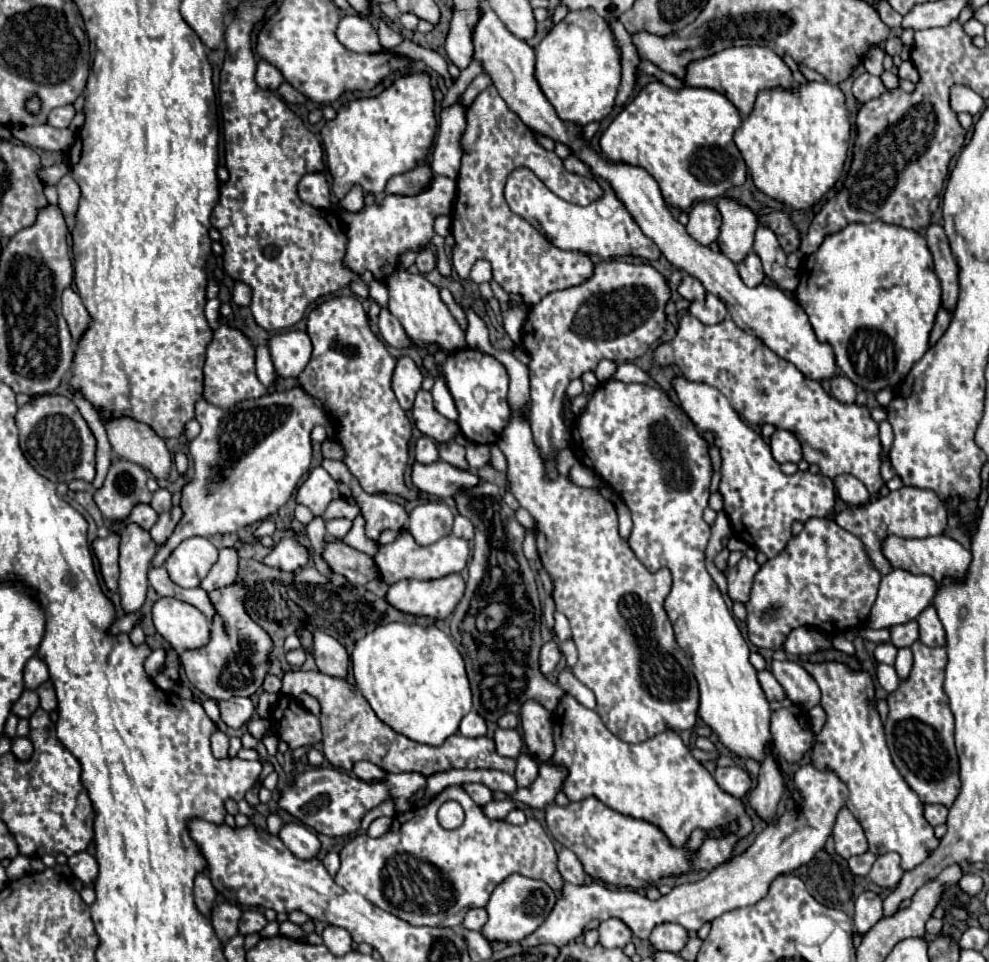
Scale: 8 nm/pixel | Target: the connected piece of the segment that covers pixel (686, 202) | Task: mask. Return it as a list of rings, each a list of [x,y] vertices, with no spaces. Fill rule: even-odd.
[[[654,81],[648,83],[608,125],[600,137],[600,151],[612,163],[626,163],[646,169],[658,183],[666,205],[686,211],[696,201],[712,201],[722,197],[730,187],[746,181],[746,163],[732,139],[740,123],[742,117],[736,107],[712,89],[684,87],[682,91],[676,91],[660,81]]]

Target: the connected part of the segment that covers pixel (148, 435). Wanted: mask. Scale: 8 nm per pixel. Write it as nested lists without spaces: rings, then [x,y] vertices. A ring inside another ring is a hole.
[[[112,417],[106,421],[108,439],[118,457],[140,463],[156,479],[168,479],[172,467],[172,455],[164,441],[146,425],[130,417]]]

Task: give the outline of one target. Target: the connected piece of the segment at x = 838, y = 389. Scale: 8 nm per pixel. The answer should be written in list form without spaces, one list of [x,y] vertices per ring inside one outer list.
[[[834,375],[830,379],[830,393],[832,393],[834,399],[838,399],[842,403],[854,403],[854,399],[856,399],[856,385],[844,375]]]

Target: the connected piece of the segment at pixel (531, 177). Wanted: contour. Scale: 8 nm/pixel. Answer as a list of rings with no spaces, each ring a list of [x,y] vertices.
[[[516,169],[510,173],[506,181],[506,201],[510,209],[520,215],[522,219],[532,223],[532,217],[536,219],[540,231],[544,237],[556,245],[558,249],[572,249],[572,251],[582,251],[582,253],[592,253],[600,255],[604,259],[608,257],[624,257],[624,255],[636,255],[644,259],[658,259],[660,249],[652,239],[648,239],[636,221],[628,215],[628,209],[620,207],[620,199],[616,199],[612,185],[604,179],[598,179],[598,183],[604,189],[604,197],[598,201],[580,207],[580,205],[570,205],[562,201],[558,195],[554,195],[532,171],[528,169]]]

